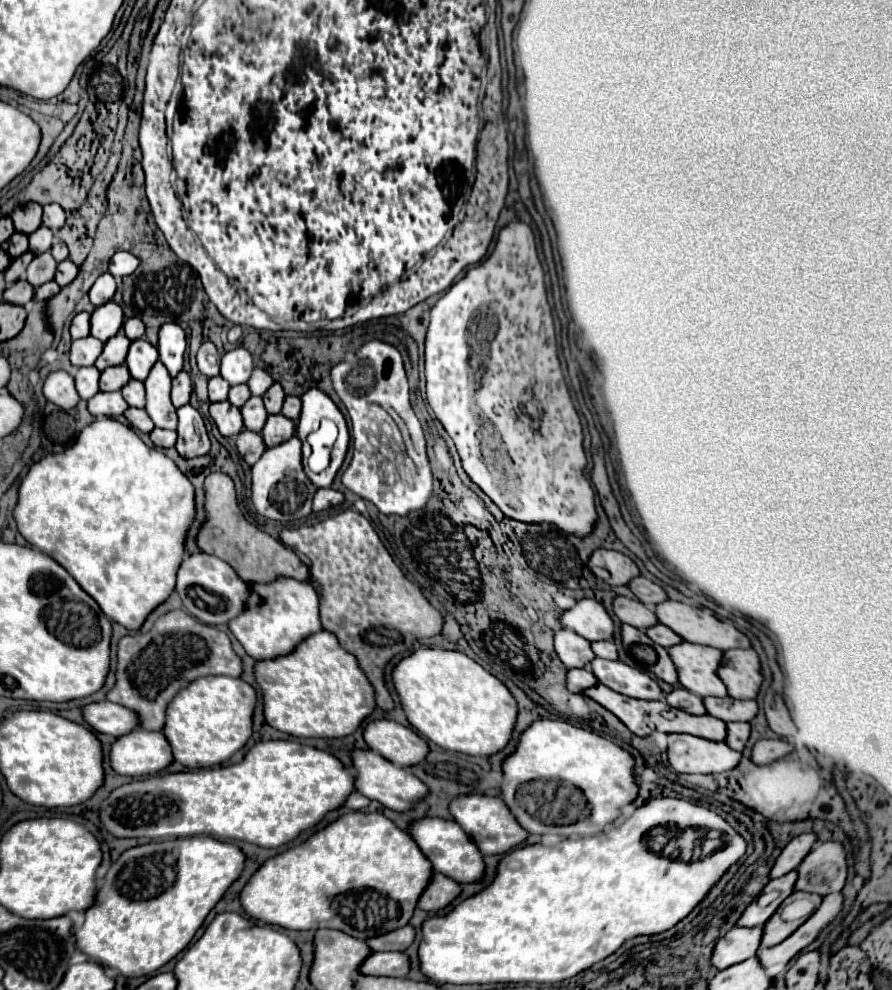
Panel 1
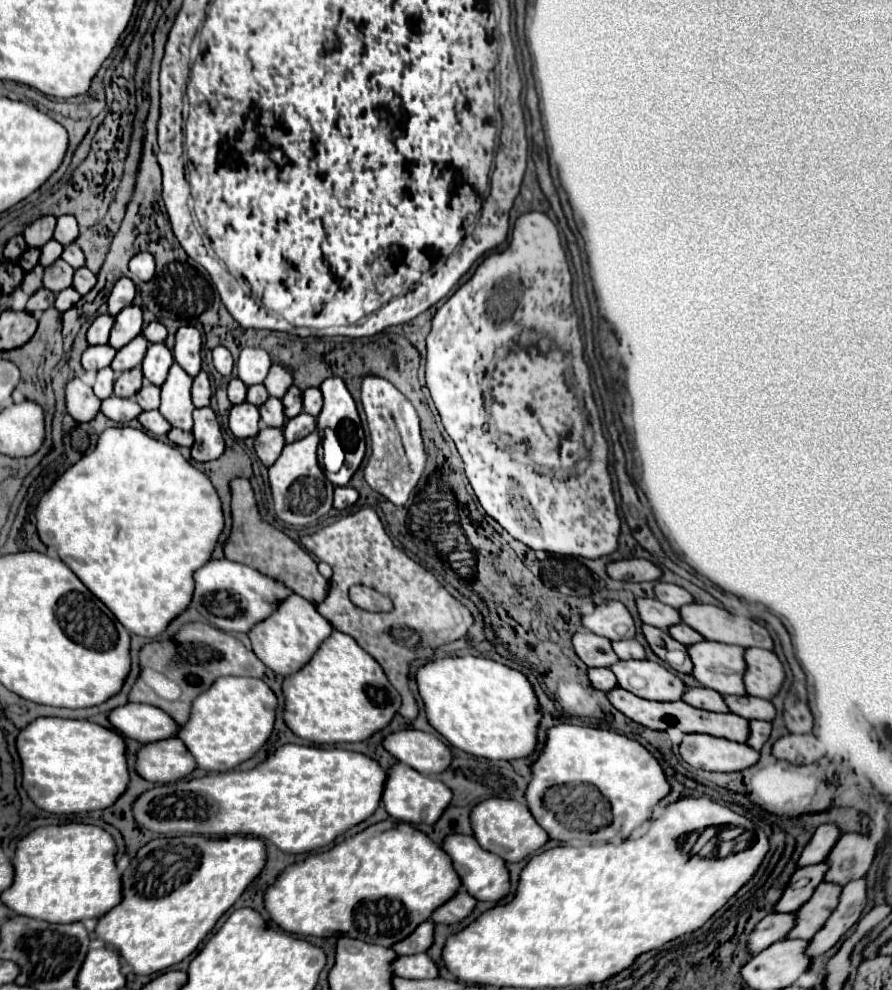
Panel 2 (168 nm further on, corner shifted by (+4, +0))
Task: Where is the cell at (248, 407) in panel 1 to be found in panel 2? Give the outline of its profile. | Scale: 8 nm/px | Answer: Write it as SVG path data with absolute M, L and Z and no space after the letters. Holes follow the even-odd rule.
M269 398L263 406L259 406L261 422L267 426L283 426L285 414L283 414L283 402L279 398Z

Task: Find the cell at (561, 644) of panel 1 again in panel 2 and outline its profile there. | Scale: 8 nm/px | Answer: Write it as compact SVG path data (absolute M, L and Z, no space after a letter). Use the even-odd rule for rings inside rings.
M577 632L573 636L573 648L587 666L613 666L619 656L611 650L611 640L593 632Z

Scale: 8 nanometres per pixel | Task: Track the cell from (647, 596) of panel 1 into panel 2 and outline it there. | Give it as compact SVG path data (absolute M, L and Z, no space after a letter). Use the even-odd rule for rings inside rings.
M659 582L655 586L655 598L673 606L673 608L679 608L679 606L685 606L685 604L691 604L695 602L691 592L687 592L685 588L679 588L675 584L665 584L665 582Z

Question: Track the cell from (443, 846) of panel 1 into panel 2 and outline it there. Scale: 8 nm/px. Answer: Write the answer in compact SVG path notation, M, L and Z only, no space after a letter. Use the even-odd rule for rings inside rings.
M451 834L445 838L443 842L443 850L451 856L453 866L463 882L463 888L481 902L499 902L509 894L511 888L511 878L509 878L509 870L505 866L505 860L499 858L497 854L491 854L487 850L483 850L479 846L479 842L475 842L473 836L463 836L463 834Z

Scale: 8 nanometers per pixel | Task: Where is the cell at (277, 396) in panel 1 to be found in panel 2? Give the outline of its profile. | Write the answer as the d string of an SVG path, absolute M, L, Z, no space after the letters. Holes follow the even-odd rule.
M291 386L283 398L283 406L285 406L287 418L299 416L299 412L303 412L303 392L297 386Z

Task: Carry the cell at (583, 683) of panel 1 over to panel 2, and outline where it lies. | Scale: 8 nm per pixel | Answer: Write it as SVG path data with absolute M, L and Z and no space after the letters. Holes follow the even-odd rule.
M589 668L589 670L587 670L587 676L589 676L591 684L593 684L597 690L611 692L611 690L617 686L615 674L613 674L609 668Z

